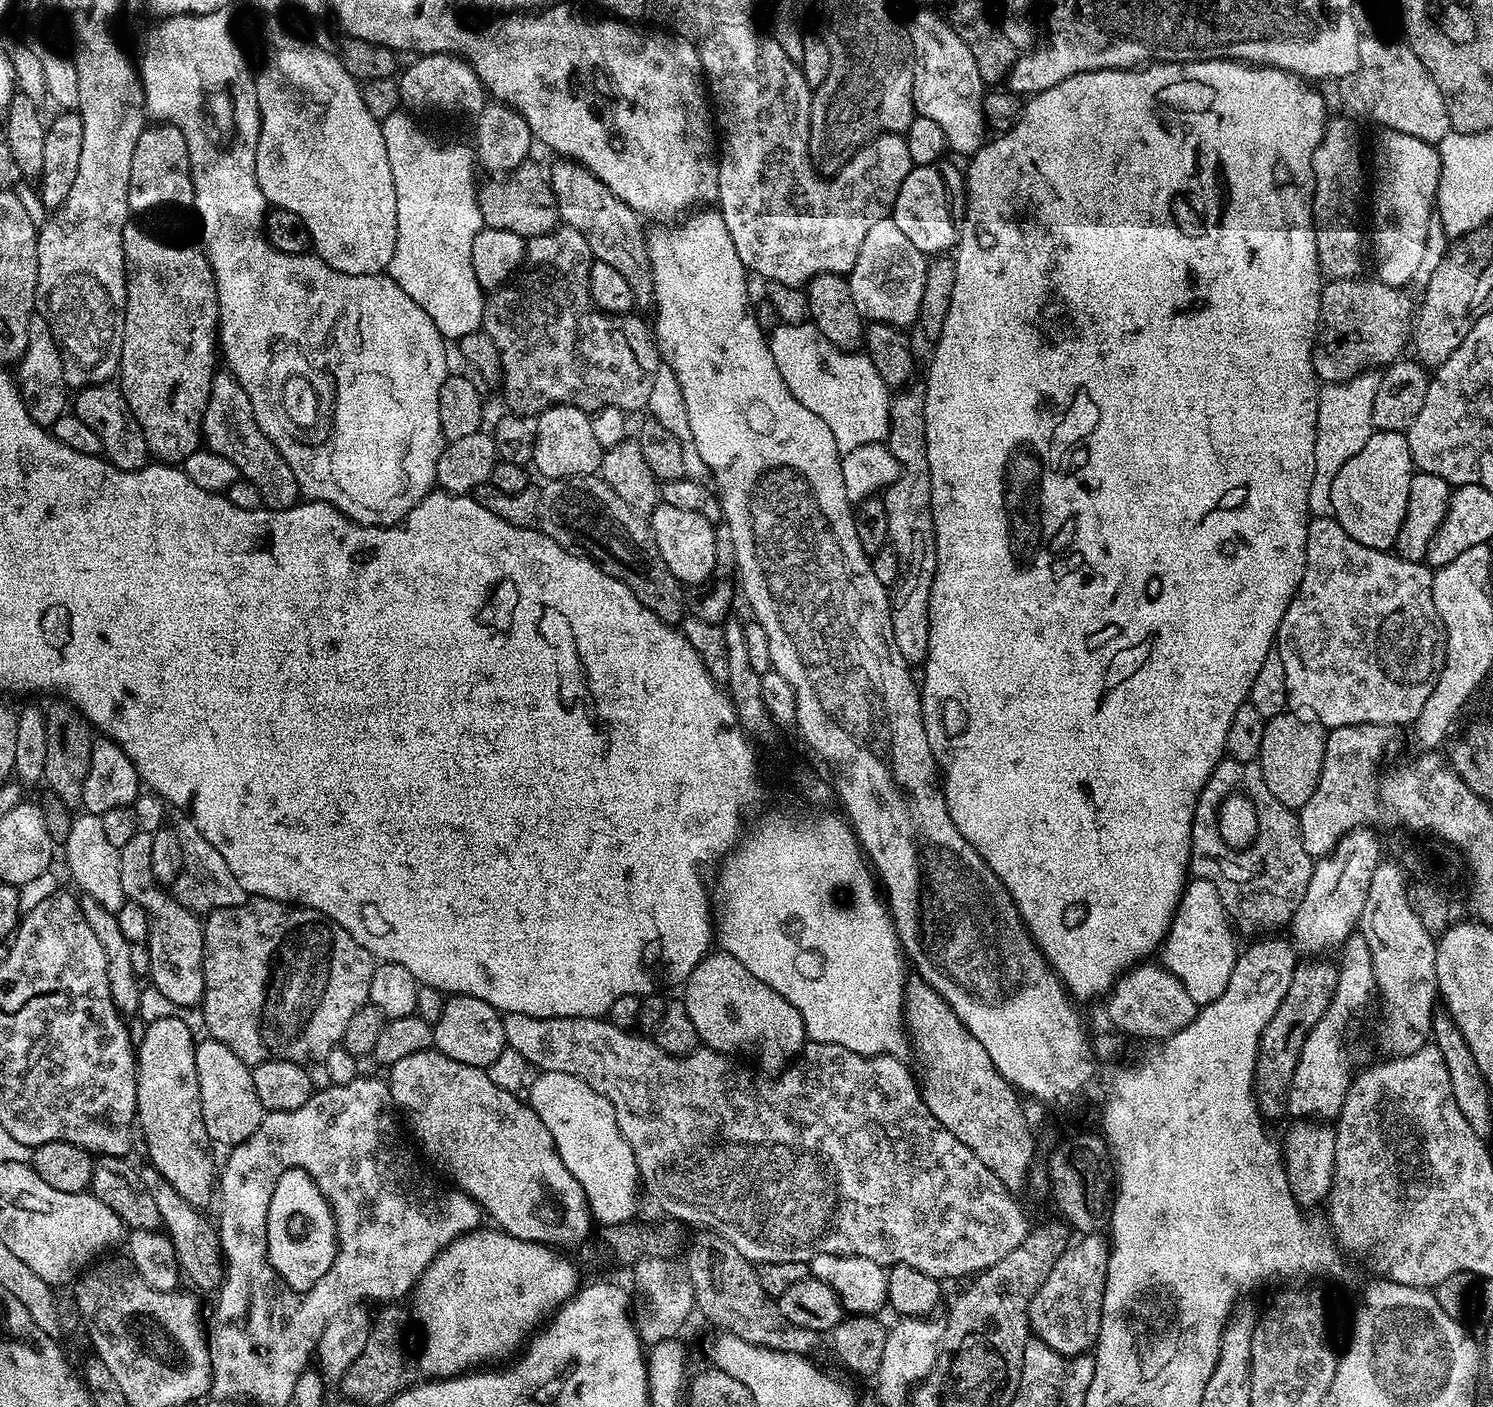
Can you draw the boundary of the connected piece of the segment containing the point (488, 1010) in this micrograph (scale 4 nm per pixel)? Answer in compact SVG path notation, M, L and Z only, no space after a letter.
M452 994L444 1001L442 1018L432 1025L432 1043L435 1051L446 1054L446 1058L454 1058L454 1062L487 1070L506 1046L504 1021L501 1013L486 1002L473 996Z

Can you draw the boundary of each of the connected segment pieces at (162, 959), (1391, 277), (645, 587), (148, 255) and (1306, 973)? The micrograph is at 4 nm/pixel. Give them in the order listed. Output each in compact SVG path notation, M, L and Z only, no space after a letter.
M153 919L146 943L150 954L150 984L180 1010L192 1010L204 999L204 926L199 919L184 919L188 920Z
M1384 128L1381 136L1376 140L1376 153L1371 153L1370 164L1376 167L1376 181L1371 181L1370 196L1372 192L1372 240L1370 236L1370 260L1376 263L1375 279L1381 280L1386 286L1404 288L1420 272L1424 264L1424 255L1428 252L1428 227L1434 224L1434 209L1436 206L1436 195L1438 194L1438 180L1440 178L1440 150L1435 144L1428 144L1422 138L1414 138L1410 134L1396 132L1393 128Z
M599 475L570 476L567 480L544 480L540 484L533 483L516 497L526 500L526 528L546 534L566 552L583 553L587 559L596 564L606 574L618 578L662 622L673 626L679 625L686 616L684 588L680 581L670 574L670 566L662 562L662 554L658 554L658 546L652 537L651 523L641 513L635 512Z
M135 220L124 226L124 270L128 293L124 303L118 387L138 426L142 426L149 453L157 461L180 466L190 454L202 448L204 411L212 393L216 360L218 364L220 303L216 279L199 243L191 244L188 240L167 236L162 229L144 220Z
M1304 958L1297 963L1294 978L1290 978L1290 990L1282 998L1282 1006L1266 1026L1258 1046L1256 1059L1256 1101L1260 1112L1269 1121L1282 1117L1288 1111L1288 1095L1294 1078L1294 1070L1300 1061L1302 1046L1314 1030L1314 1026L1326 1014L1336 993L1340 969L1328 958Z

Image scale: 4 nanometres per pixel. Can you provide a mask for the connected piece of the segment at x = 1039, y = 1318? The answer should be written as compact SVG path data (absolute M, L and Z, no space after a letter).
M1084 1234L1058 1258L1050 1278L1034 1294L1028 1311L1028 1322L1035 1339L1046 1342L1063 1356L1083 1356L1096 1347L1100 1334L1100 1315L1104 1283L1108 1273L1110 1244L1100 1234Z

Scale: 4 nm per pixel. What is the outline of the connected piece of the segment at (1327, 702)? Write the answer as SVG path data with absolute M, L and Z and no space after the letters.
M1312 518L1308 521L1308 537L1306 538L1306 566L1302 574L1302 582L1296 591L1296 597L1290 602L1282 622L1278 626L1275 651L1282 658L1282 670L1286 670L1286 694L1288 708L1307 714L1325 729L1342 726L1358 726L1359 724L1395 724L1411 725L1422 714L1422 706L1426 706L1426 698L1434 694L1434 686L1440 677L1444 665L1444 629L1438 618L1438 610L1434 606L1432 593L1433 569L1424 562L1410 562L1391 551L1379 552L1370 546L1362 546L1362 542L1354 542L1346 530L1335 518Z

